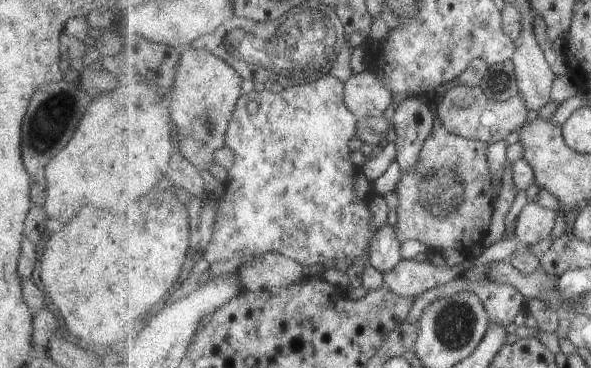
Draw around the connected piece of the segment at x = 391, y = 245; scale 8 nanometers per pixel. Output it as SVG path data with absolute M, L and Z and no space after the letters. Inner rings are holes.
M384 223L371 242L368 264L379 269L383 274L392 271L403 260L400 247L402 242L397 231Z

